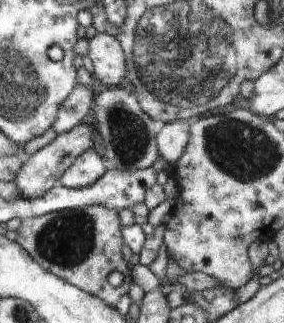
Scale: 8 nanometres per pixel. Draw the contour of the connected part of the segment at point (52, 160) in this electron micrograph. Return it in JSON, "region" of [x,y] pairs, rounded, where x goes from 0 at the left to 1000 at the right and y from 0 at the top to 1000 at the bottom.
{"region":[[[282,381],[254,402],[208,415],[183,446],[137,464],[106,495],[88,498],[85,520],[70,529],[63,557],[56,557],[70,601],[99,613],[127,613],[173,598],[211,563],[211,551],[257,511],[257,502],[310,458],[324,458],[324,427],[331,427],[324,396],[303,381]]]}

